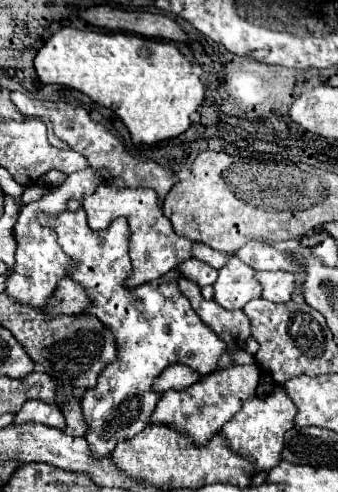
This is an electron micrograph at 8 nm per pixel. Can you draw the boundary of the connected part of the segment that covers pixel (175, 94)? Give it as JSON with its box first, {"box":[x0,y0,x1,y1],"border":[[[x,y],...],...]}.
{"box":[35,27,205,145],"border":[[[73,27],[59,29],[35,55],[35,71],[41,83],[57,83],[89,95],[95,103],[113,109],[131,133],[135,145],[153,145],[163,139],[173,139],[187,131],[191,113],[203,103],[205,85],[193,73],[191,63],[179,53],[173,43],[161,39],[145,39],[133,33],[95,33]]]}

